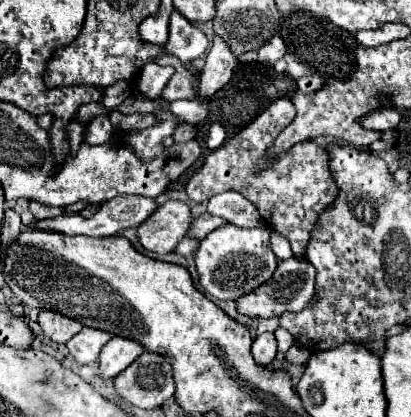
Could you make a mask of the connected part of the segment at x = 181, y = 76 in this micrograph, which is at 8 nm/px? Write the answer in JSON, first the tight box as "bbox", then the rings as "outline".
{"bbox":[161,56,199,100],"outline":[[[165,56],[161,60],[163,64],[171,64],[175,68],[175,74],[171,76],[169,84],[165,86],[165,90],[161,92],[163,98],[167,100],[177,100],[177,98],[185,98],[185,100],[197,100],[199,92],[195,90],[195,74],[189,72],[177,58],[173,56]]]}

